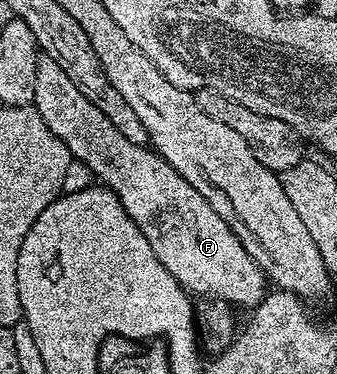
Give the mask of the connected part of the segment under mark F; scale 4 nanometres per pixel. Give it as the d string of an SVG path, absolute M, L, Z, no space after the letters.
M46 55L40 56L38 61L33 106L41 113L45 125L49 125L51 132L69 149L72 160L79 162L80 159L99 178L96 180L119 198L125 213L129 213L137 229L141 229L141 233L145 235L145 241L149 241L157 261L167 264L183 283L195 288L197 293L207 291L232 299L236 309L254 309L261 302L269 290L267 276L254 263L253 258L249 257L245 246L231 232L229 225L213 211L205 197L201 197L181 173L150 146L129 141L108 117L69 81L68 74L58 63Z

